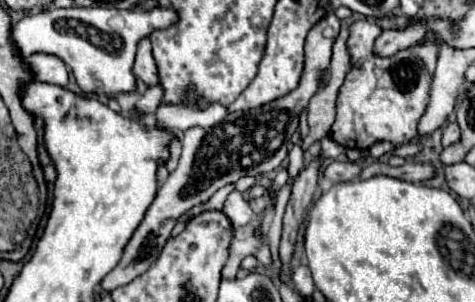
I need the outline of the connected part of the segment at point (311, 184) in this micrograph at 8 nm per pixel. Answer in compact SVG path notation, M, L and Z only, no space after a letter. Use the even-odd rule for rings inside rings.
M322 157L312 159L312 163L306 165L294 181L292 195L290 195L290 201L286 207L286 215L284 215L284 229L282 229L282 241L280 241L282 275L290 275L290 257L294 253L298 225L302 223L304 213L306 213L306 209L314 197L314 191L318 187L320 165L322 165Z

